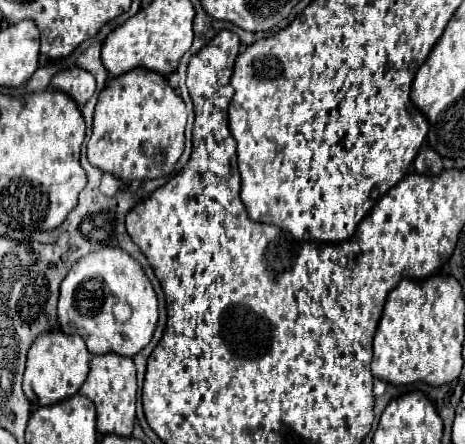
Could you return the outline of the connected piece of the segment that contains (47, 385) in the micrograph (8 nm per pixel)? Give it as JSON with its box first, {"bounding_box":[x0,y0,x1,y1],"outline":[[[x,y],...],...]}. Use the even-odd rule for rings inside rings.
{"bounding_box":[23,331,91,405],"outline":[[[61,331],[39,335],[27,353],[27,367],[23,377],[23,391],[27,399],[33,401],[31,389],[37,395],[37,405],[53,405],[75,395],[89,373],[89,361],[91,353],[87,351],[83,339],[79,339],[79,335],[65,335]]]}

